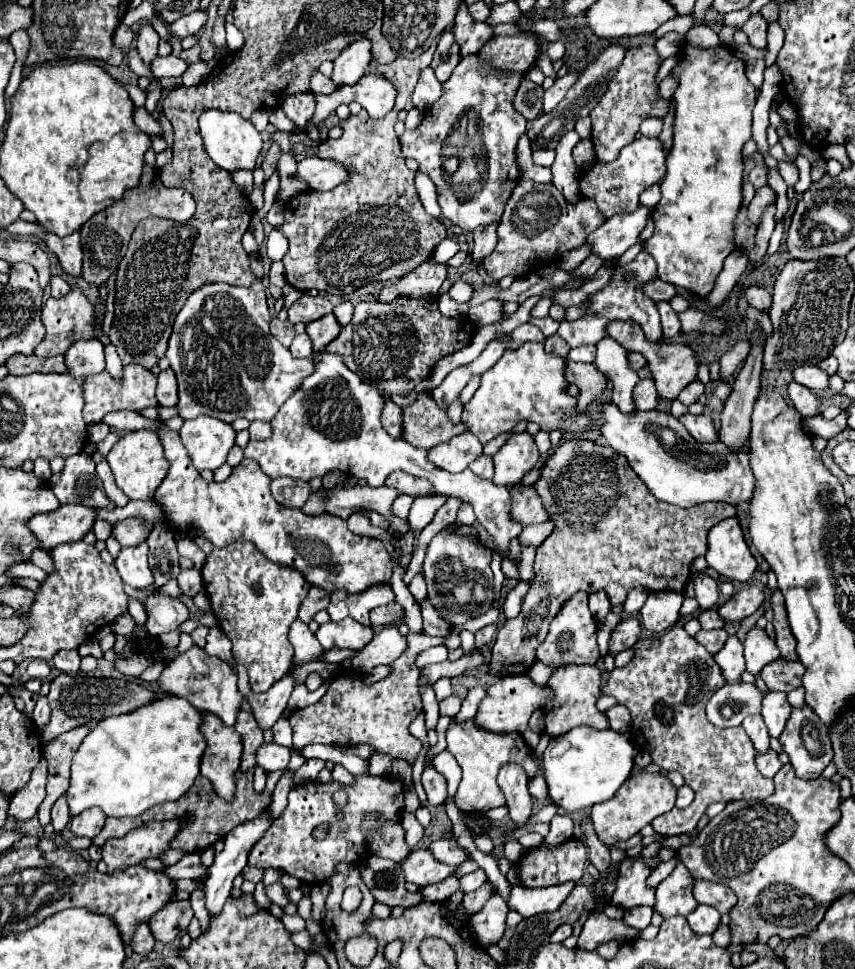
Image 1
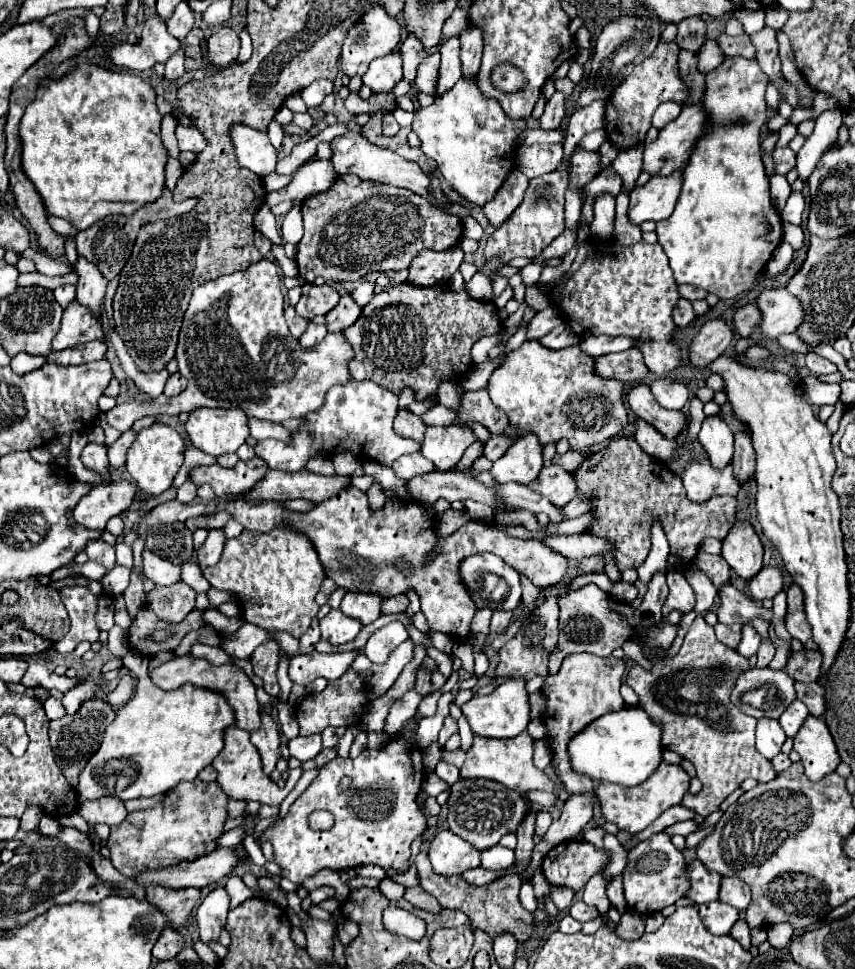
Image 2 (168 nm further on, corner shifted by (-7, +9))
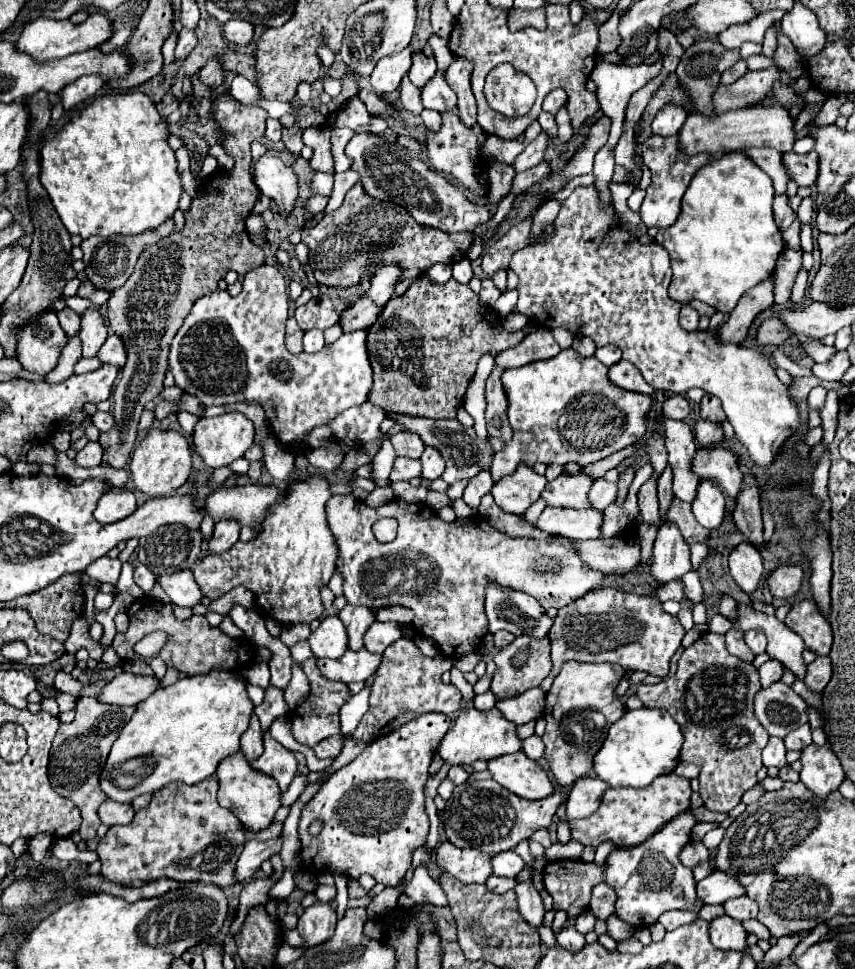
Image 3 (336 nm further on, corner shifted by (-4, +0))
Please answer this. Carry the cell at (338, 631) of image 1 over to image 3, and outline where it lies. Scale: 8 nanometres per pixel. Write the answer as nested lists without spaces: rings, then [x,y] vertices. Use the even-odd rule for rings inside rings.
[[[328,616],[310,634],[308,644],[316,658],[338,658],[348,650],[348,634],[338,616]]]

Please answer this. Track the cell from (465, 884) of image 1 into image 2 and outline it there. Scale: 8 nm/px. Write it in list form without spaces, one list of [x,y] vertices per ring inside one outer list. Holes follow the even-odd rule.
[[[501,845],[489,847],[481,853],[481,867],[485,867],[485,869],[503,871],[503,869],[511,867],[513,861],[515,861],[515,853],[507,847],[501,847]]]

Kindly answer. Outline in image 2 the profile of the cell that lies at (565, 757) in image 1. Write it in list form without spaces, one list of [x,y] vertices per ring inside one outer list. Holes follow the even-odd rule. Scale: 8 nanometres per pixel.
[[[623,707],[617,713],[603,715],[593,721],[585,731],[575,735],[569,743],[571,765],[577,773],[589,775],[593,781],[611,781],[625,787],[633,787],[649,779],[649,775],[663,761],[661,727],[653,723],[649,713],[639,707]]]

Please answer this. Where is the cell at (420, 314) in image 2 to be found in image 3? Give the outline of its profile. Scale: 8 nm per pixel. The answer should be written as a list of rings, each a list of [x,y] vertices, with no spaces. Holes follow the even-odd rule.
[[[420,276],[414,284],[410,284],[410,288],[402,294],[402,296],[392,296],[382,312],[378,314],[378,318],[374,320],[374,324],[366,330],[366,350],[368,350],[368,356],[370,356],[370,364],[372,364],[372,370],[374,370],[374,384],[372,384],[372,390],[368,394],[368,400],[378,406],[380,410],[386,410],[386,412],[394,412],[394,414],[406,414],[406,416],[420,416],[420,418],[434,418],[434,420],[440,420],[440,418],[454,418],[456,416],[456,408],[462,404],[464,400],[464,394],[466,394],[466,388],[476,372],[476,364],[480,360],[480,356],[484,352],[492,352],[494,356],[506,348],[514,348],[516,344],[520,344],[520,340],[524,338],[522,332],[506,332],[502,328],[502,322],[498,318],[498,314],[492,310],[492,308],[484,308],[478,304],[478,294],[472,292],[468,286],[456,282],[454,278],[450,278],[446,284],[434,284],[430,282],[426,276]]]

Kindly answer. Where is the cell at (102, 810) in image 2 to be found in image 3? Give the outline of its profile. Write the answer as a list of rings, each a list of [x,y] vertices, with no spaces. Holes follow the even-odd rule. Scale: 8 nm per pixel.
[[[106,800],[98,808],[98,816],[102,824],[118,826],[118,824],[128,824],[134,818],[134,810],[132,810],[132,804],[118,804],[114,800]]]

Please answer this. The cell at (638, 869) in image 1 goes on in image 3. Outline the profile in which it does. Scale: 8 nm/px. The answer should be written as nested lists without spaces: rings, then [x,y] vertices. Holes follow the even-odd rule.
[[[690,812],[678,814],[662,830],[652,834],[646,842],[632,848],[616,848],[610,852],[604,870],[604,882],[616,890],[616,912],[634,928],[652,926],[662,912],[690,910],[698,912],[702,902],[696,896],[696,880],[692,870],[682,866],[678,852],[688,844],[690,828],[696,824]]]

